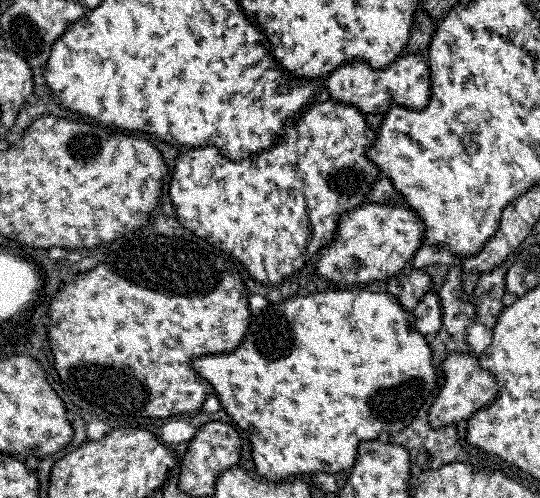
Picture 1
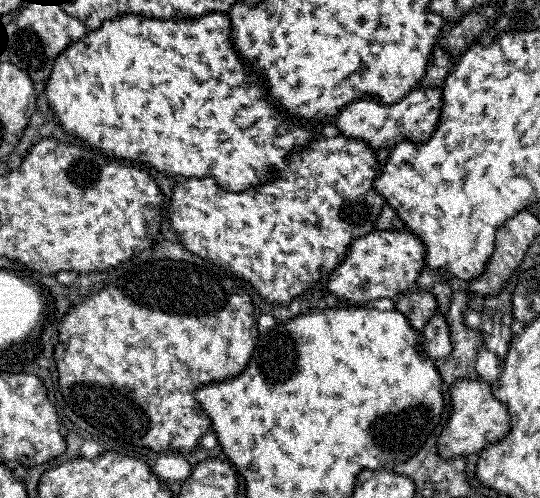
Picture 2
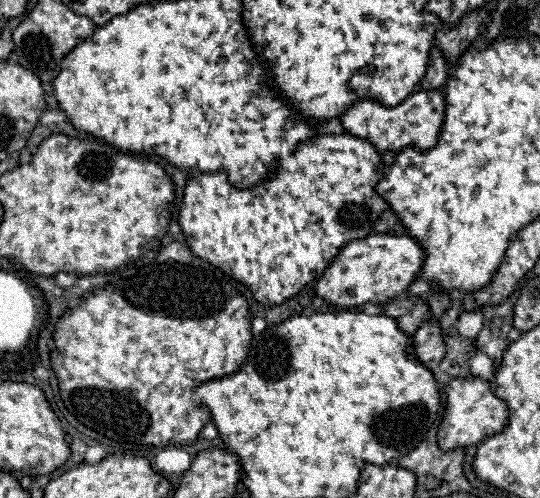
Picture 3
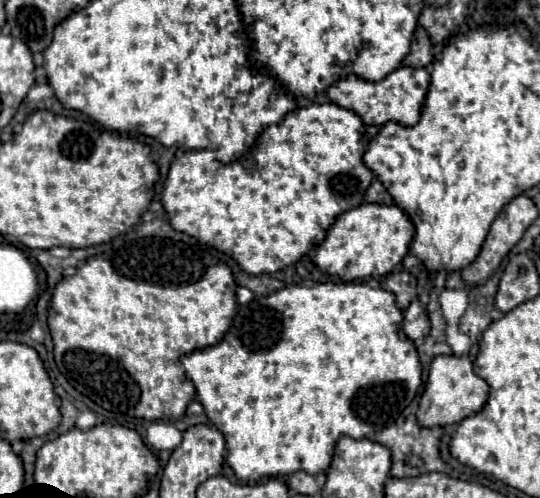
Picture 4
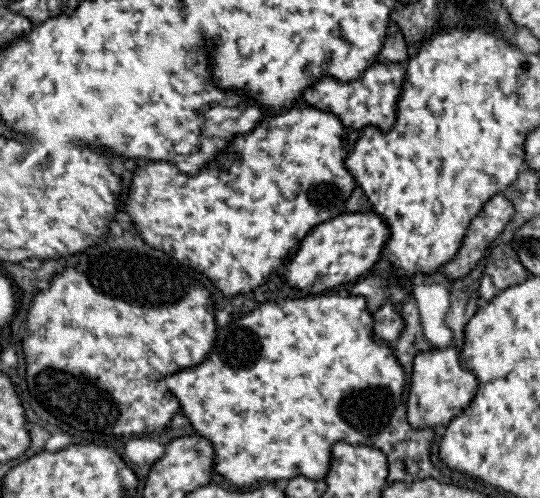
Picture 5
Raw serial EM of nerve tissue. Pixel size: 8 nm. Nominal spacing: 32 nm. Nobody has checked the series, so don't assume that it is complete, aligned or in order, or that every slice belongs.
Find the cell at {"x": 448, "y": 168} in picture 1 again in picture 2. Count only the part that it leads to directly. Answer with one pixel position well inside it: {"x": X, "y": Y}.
{"x": 511, "y": 112}

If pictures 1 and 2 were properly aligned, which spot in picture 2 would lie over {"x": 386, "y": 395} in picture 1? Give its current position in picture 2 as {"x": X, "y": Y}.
{"x": 393, "y": 422}

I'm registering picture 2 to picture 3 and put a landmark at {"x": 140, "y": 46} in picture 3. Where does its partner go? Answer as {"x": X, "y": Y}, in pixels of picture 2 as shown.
{"x": 127, "y": 57}

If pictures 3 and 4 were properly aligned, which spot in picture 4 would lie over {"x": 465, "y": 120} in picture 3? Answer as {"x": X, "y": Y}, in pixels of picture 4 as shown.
{"x": 449, "y": 96}

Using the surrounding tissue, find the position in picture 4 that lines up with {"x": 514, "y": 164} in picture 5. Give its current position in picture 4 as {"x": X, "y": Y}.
{"x": 539, "y": 166}

